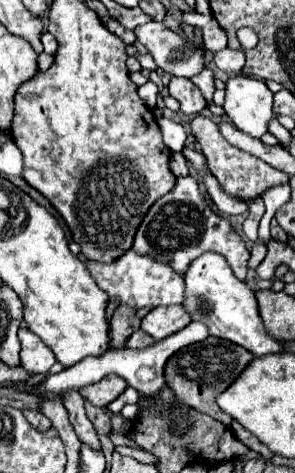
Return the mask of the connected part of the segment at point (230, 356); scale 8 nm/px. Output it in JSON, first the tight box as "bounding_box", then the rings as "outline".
{"bounding_box":[165,336,253,426],"outline":[[[209,336],[205,342],[191,344],[191,346],[179,350],[175,356],[171,356],[165,366],[165,380],[173,388],[175,396],[179,396],[179,400],[183,400],[185,404],[191,404],[191,408],[195,408],[203,414],[215,416],[215,420],[229,426],[233,418],[215,404],[215,398],[231,386],[231,382],[243,372],[243,368],[251,360],[253,360],[253,354],[247,352],[245,348],[239,348],[237,344]]]}

